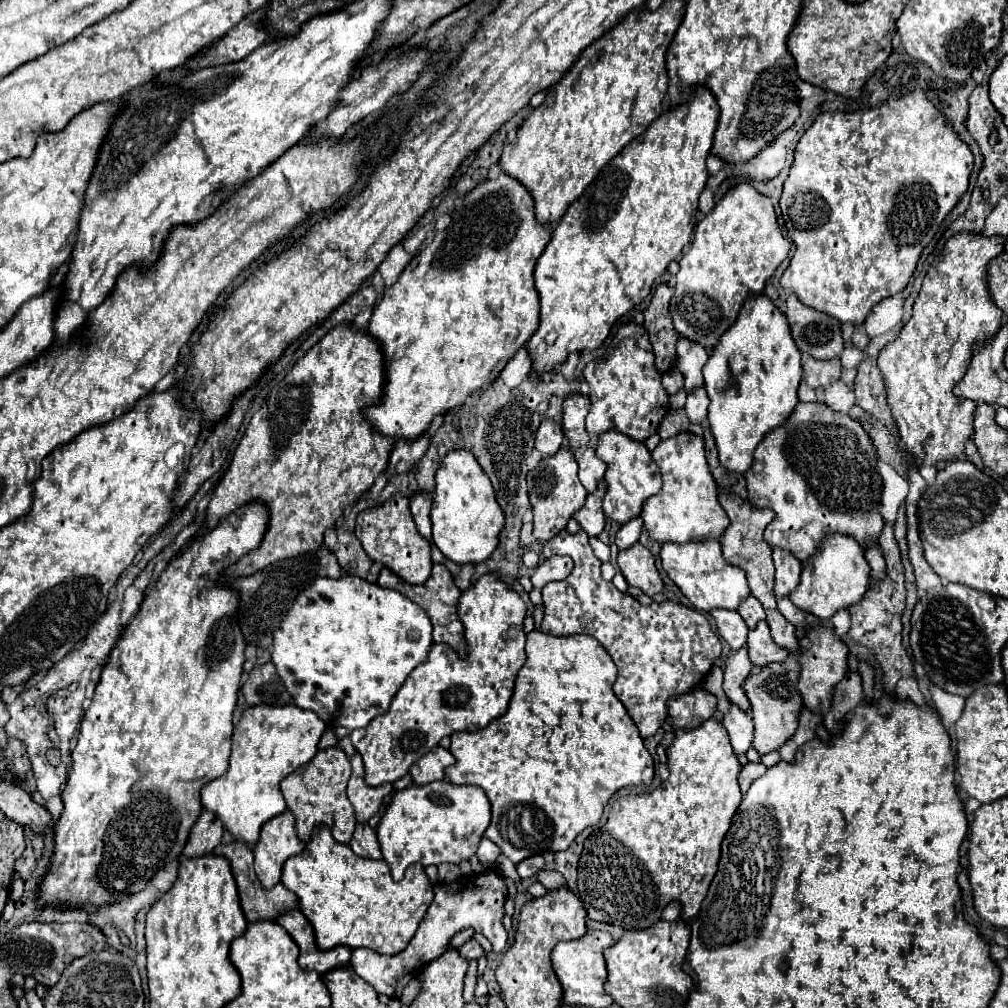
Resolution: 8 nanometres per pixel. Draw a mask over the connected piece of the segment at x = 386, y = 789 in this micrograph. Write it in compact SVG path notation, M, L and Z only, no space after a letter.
M357 751L351 755L351 767L353 767L353 773L351 773L351 779L347 785L347 797L355 807L357 821L367 823L379 811L383 797L389 795L393 787L389 783L379 785L379 787L369 787L363 781L363 761Z

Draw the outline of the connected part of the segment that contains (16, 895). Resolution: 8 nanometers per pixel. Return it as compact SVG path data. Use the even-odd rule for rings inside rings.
M14 871L12 882L11 882L11 889L10 894L13 901L16 903L24 893L24 882L21 878L21 875L18 871Z

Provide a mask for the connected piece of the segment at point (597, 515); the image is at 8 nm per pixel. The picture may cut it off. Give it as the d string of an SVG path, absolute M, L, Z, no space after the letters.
M601 483L595 493L587 495L585 505L573 515L573 519L581 525L581 529L585 529L585 533L589 537L597 537L605 527L605 515L601 509L601 501L603 501L605 491L607 491L607 487L605 487L605 483Z

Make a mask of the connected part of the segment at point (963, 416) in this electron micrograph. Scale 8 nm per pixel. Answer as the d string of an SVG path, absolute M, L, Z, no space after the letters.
M957 233L953 235L943 251L933 259L919 297L913 305L911 319L903 325L899 337L883 347L879 355L879 369L887 383L887 401L891 407L891 415L899 429L899 439L905 449L915 457L917 465L937 465L939 461L951 461L963 457L965 441L973 435L973 411L975 403L967 399L959 399L953 395L955 383L965 375L965 369L971 359L971 345L987 341L1001 327L1001 311L991 303L989 291L985 287L987 281L987 265L991 259L1003 253L1005 237L993 235L985 237L981 233Z

